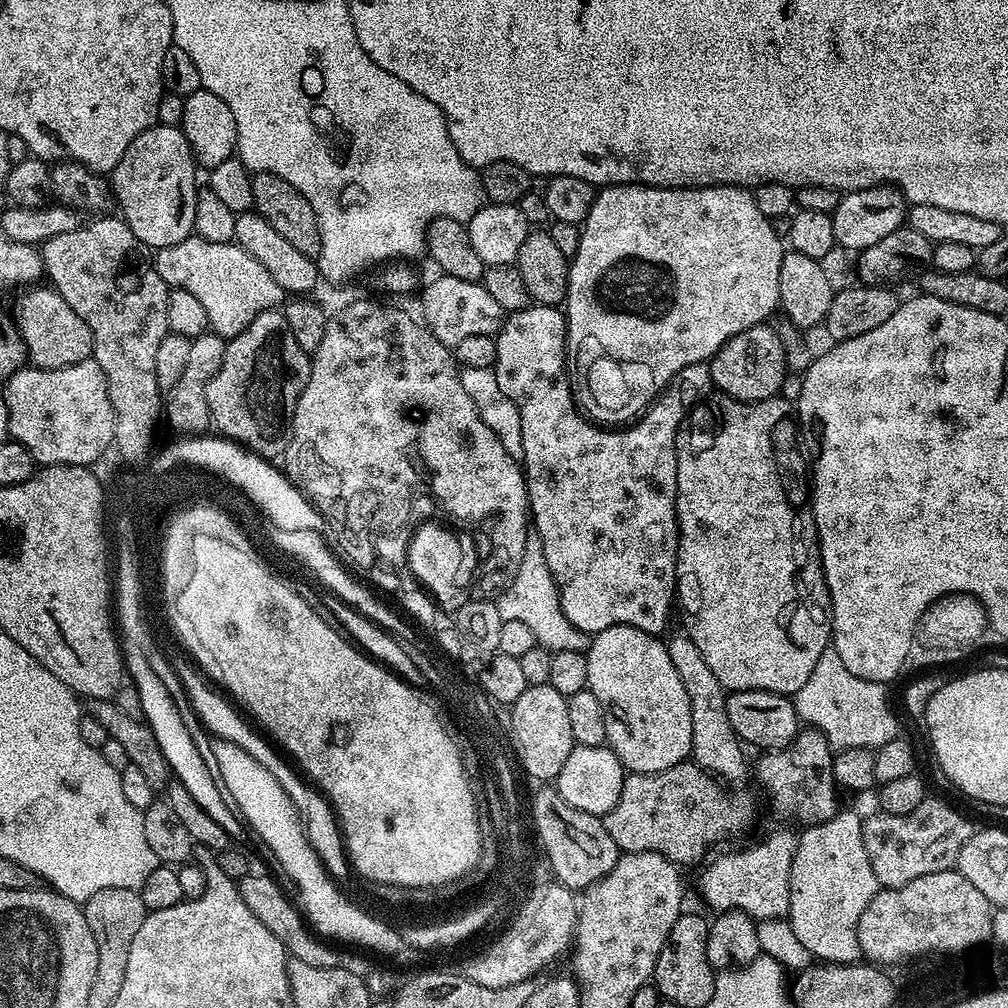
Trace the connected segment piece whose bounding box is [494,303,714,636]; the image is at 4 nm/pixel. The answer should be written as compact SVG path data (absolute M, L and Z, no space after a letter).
M533 303L527 308L523 308L521 312L511 313L505 319L504 325L500 327L500 331L496 333L496 345L498 346L498 358L496 359L496 367L494 369L496 377L498 378L498 386L502 390L502 394L506 394L506 398L510 398L510 402L514 402L514 406L518 406L518 414L522 418L522 454L524 455L522 461L522 467L526 477L526 483L528 486L528 507L530 509L530 519L532 518L534 525L534 531L538 534L538 538L542 542L542 554L546 558L546 566L550 570L550 574L554 578L556 583L557 594L560 596L560 606L562 608L562 614L566 614L566 618L569 622L580 632L585 634L595 634L606 630L610 626L615 624L625 624L626 626L634 626L638 630L642 630L646 634L651 636L660 636L663 633L663 628L668 624L668 615L671 614L674 604L674 593L676 591L676 551L680 545L680 526L676 523L676 445L678 443L678 433L681 431L680 423L684 420L684 415L691 410L692 407L695 409L697 405L701 403L700 399L707 394L708 391L713 391L714 385L712 382L712 375L708 369L707 363L702 364L691 364L686 366L682 370L678 370L678 374L672 381L664 388L664 391L652 401L644 410L643 416L639 420L627 425L627 426L597 426L591 419L583 420L581 409L578 407L575 399L572 386L570 383L570 372L566 367L566 361L568 359L568 331L566 330L566 322L564 321L564 313L559 307L551 304L538 304Z

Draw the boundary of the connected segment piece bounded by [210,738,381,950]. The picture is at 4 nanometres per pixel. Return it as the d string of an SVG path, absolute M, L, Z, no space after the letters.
M216 738L211 742L213 744L210 760L227 799L242 817L243 823L251 831L253 828L257 838L272 851L269 852L271 859L282 862L286 874L290 874L294 888L300 891L299 903L302 905L307 923L321 937L333 936L336 940L349 940L350 943L358 944L364 950L369 944L380 944L381 929L375 927L367 916L361 915L355 908L349 908L348 904L332 891L332 885L324 880L323 872L317 867L317 860L313 859L312 852L309 852L310 842L300 819L300 813L290 802L286 790L282 790L278 778L274 778L274 774L266 770L266 766L254 762L250 754L246 754L230 741Z

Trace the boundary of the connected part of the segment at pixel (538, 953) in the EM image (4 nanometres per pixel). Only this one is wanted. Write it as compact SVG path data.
M562 885L560 888L540 888L532 900L528 900L528 908L520 912L520 920L516 920L516 928L503 929L500 937L485 952L472 956L462 967L462 974L468 980L478 982L482 986L514 986L518 982L539 977L539 972L547 964L552 964L560 955L569 951L576 931L578 900L573 889Z

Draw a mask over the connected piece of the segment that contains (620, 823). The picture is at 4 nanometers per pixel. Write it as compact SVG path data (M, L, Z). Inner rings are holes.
M695 762L675 764L670 766L670 770L661 772L634 772L625 775L622 794L618 794L614 810L610 810L602 818L606 834L614 838L621 853L657 852L677 866L692 864L700 859L703 861L709 855L708 848L714 847L727 836L738 835L748 824L748 812L740 805L739 798L727 796L723 787L725 785L717 777L711 772L705 772Z

